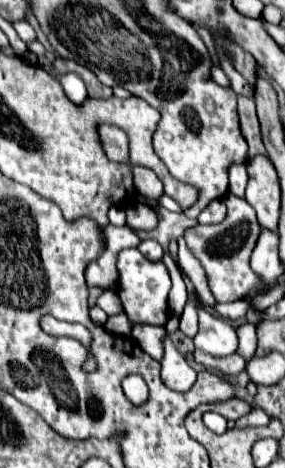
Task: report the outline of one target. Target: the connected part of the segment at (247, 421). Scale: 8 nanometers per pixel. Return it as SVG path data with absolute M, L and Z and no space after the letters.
M253 408L251 414L239 418L235 422L235 428L249 428L249 426L267 426L269 424L269 416L261 410L261 408Z

